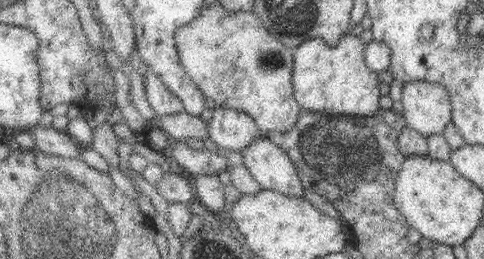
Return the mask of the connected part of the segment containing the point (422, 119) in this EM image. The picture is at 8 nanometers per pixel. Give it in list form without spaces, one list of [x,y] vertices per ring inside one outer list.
[[[425,80],[409,82],[404,86],[402,102],[408,126],[421,132],[424,136],[431,137],[442,134],[452,122],[452,98],[448,94],[448,90],[441,84],[425,82]]]

